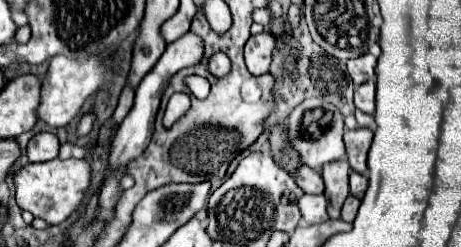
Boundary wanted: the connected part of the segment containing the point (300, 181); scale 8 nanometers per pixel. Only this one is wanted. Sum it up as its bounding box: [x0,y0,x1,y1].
[295,165,323,193]

